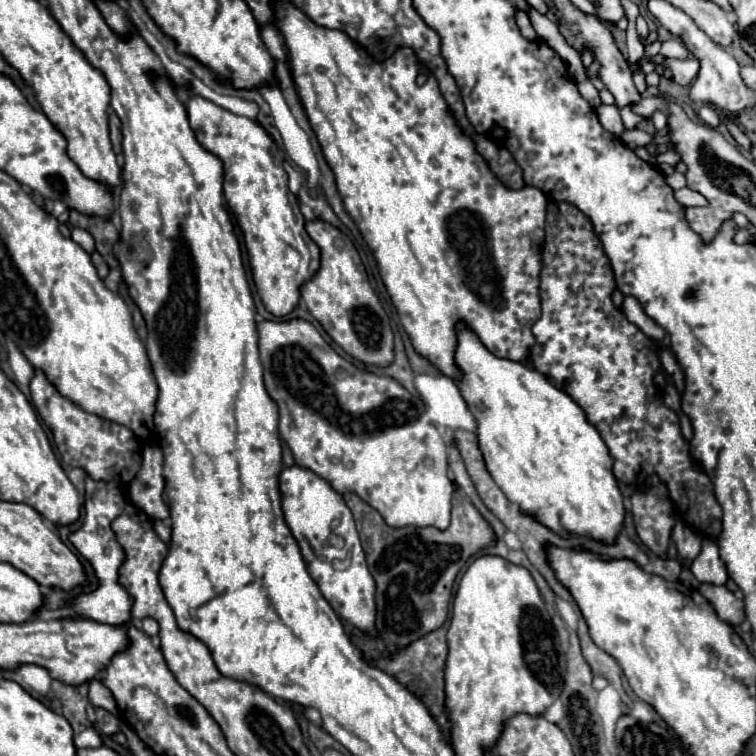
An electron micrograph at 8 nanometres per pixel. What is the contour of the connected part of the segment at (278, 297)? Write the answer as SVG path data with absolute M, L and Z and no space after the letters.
M199 94L189 96L187 114L199 144L223 162L225 200L243 230L257 292L271 314L285 316L299 302L299 286L317 272L319 248L307 236L299 202L287 186L283 152L255 120L237 116Z

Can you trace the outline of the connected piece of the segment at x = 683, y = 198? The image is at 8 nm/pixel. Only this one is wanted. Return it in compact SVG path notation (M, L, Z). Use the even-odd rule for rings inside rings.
M687 186L681 188L681 190L677 190L677 192L675 192L675 198L677 198L677 202L681 202L683 206L707 206L707 204L709 204L703 194L699 194L699 192L695 192L695 190L687 188Z

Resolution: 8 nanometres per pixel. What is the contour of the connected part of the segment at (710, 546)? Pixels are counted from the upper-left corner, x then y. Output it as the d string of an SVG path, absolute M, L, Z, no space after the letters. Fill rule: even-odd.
M707 538L703 540L701 554L691 562L689 568L699 582L707 582L715 586L723 586L727 582L727 570L725 570L725 564L721 562L719 548L715 542Z

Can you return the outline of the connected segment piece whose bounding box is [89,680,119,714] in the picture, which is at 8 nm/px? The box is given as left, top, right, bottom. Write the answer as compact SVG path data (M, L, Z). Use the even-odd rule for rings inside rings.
M91 680L89 682L89 700L93 702L93 706L101 706L101 708L109 710L111 714L117 714L119 712L111 690L105 688L99 680Z

